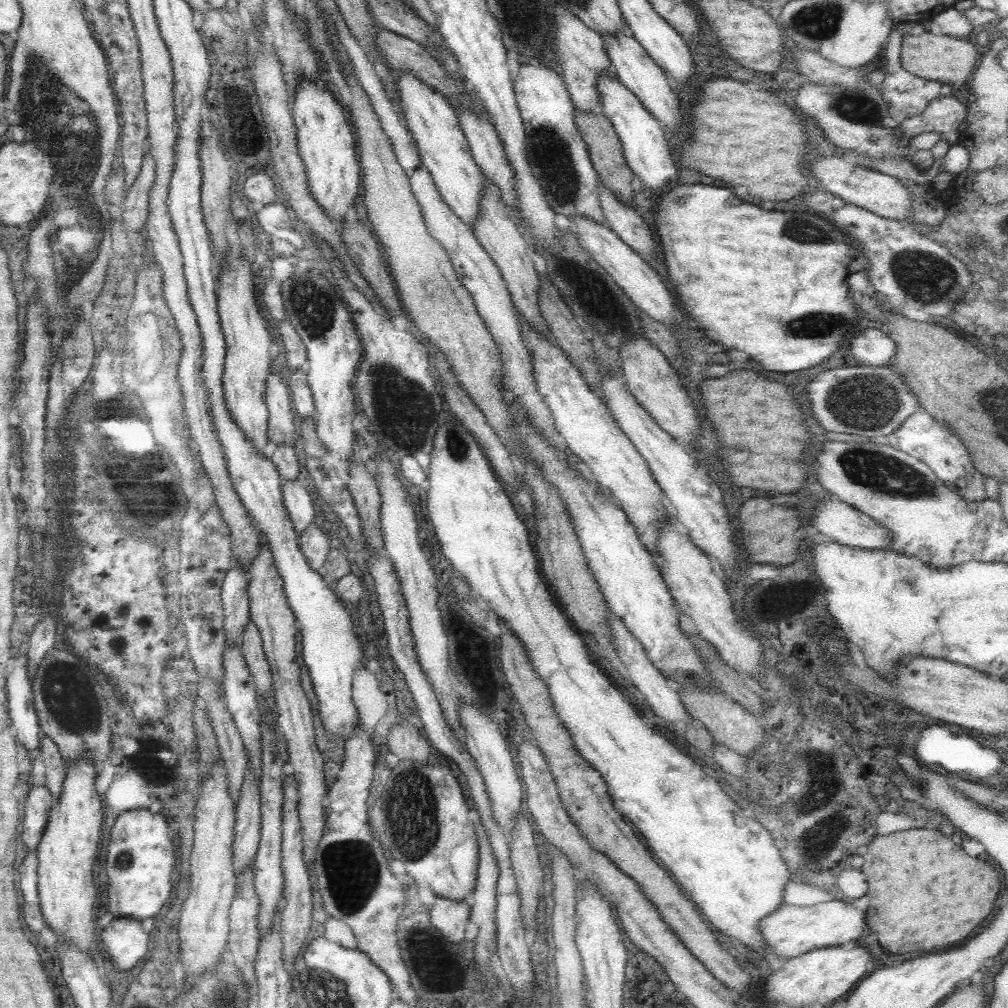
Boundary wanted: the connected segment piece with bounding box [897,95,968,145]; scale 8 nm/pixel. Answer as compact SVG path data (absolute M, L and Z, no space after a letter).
M955 95L937 97L919 112L901 121L897 129L902 138L913 138L921 132L937 132L950 145L959 144L955 129L966 117L968 103Z

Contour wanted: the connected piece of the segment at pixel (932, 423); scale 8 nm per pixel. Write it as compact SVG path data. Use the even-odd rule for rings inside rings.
M918 407L913 414L897 427L891 434L885 435L885 444L905 454L920 460L933 475L950 489L955 489L965 500L976 503L985 499L983 495L983 476L975 470L969 460L969 451L965 449L963 441L953 433L947 431L943 423L933 419L929 413Z

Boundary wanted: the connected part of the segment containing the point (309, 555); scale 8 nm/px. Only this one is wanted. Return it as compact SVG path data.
M313 522L303 528L303 532L297 537L297 546L305 556L305 562L319 575L323 575L322 566L330 549L329 542L329 537Z

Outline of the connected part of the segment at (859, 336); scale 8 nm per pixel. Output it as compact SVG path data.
M859 327L848 340L851 356L867 367L887 367L897 348L882 329Z

